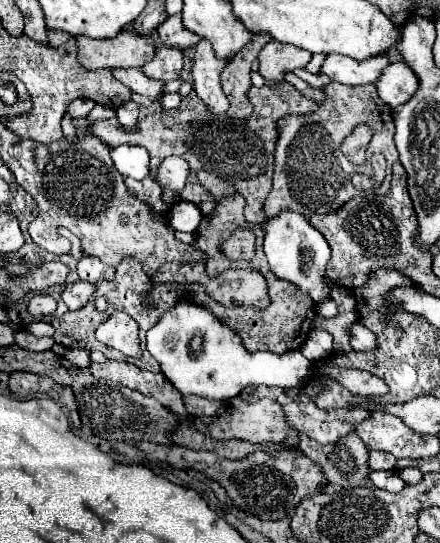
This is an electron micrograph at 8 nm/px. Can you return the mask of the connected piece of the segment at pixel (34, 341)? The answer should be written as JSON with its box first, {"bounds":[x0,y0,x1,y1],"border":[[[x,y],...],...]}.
{"bounds":[16,330,56,352],"border":[[[18,330],[16,332],[16,344],[20,348],[32,350],[32,352],[46,352],[46,350],[52,350],[56,342],[52,338],[34,338],[34,336],[28,336],[26,330]]]}

